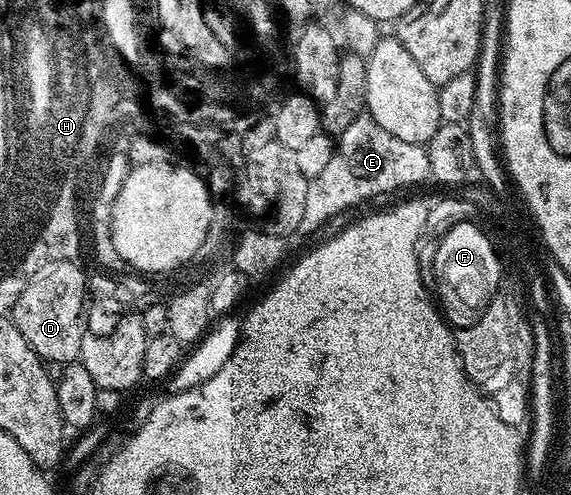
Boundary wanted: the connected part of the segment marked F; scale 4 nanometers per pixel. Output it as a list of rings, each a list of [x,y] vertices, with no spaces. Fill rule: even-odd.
[[[464,219],[447,230],[445,237],[438,242],[432,272],[432,284],[437,284],[435,297],[445,319],[454,327],[473,326],[483,311],[490,305],[502,283],[502,262],[495,250],[494,242],[477,225]]]

